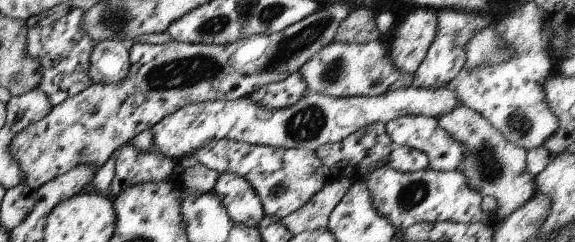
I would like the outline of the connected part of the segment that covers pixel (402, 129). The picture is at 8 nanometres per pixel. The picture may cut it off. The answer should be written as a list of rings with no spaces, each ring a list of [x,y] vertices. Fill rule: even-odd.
[[[401,116],[385,124],[385,130],[395,146],[408,146],[426,153],[430,168],[442,171],[460,168],[465,154],[463,145],[448,135],[436,118]]]

